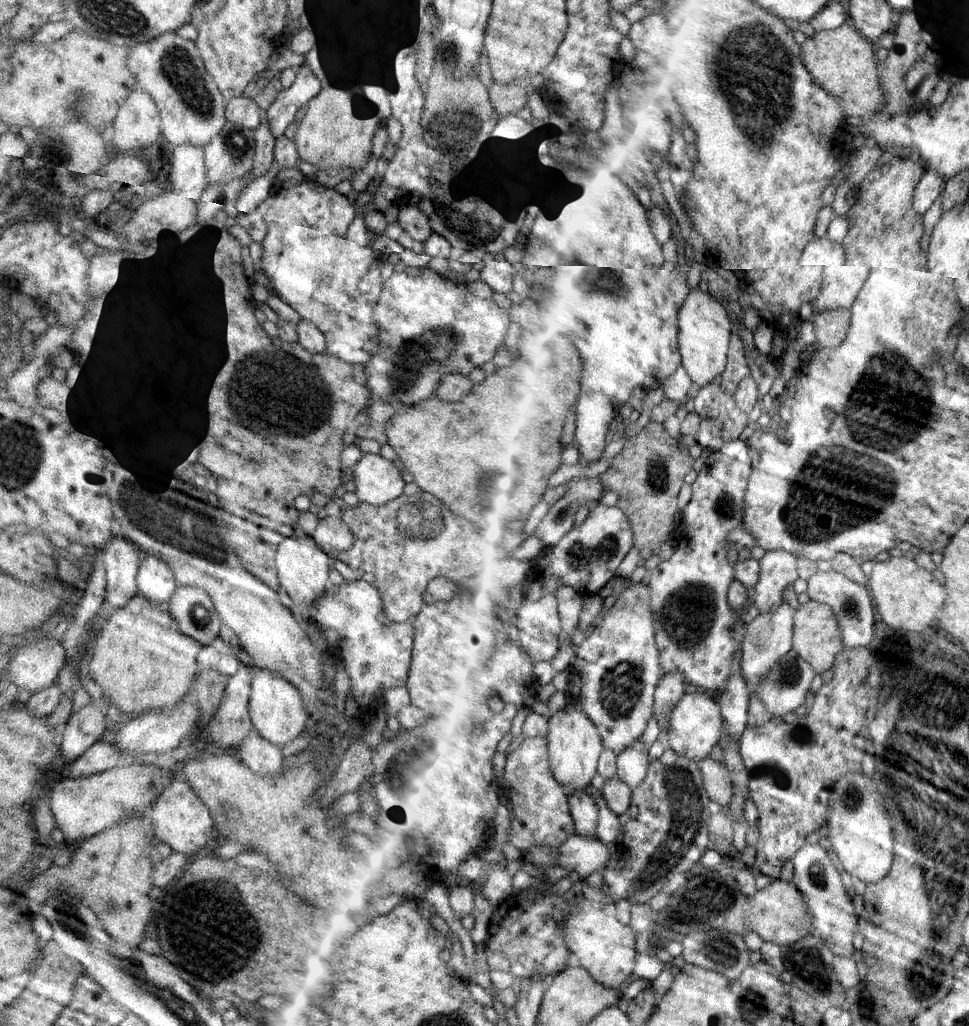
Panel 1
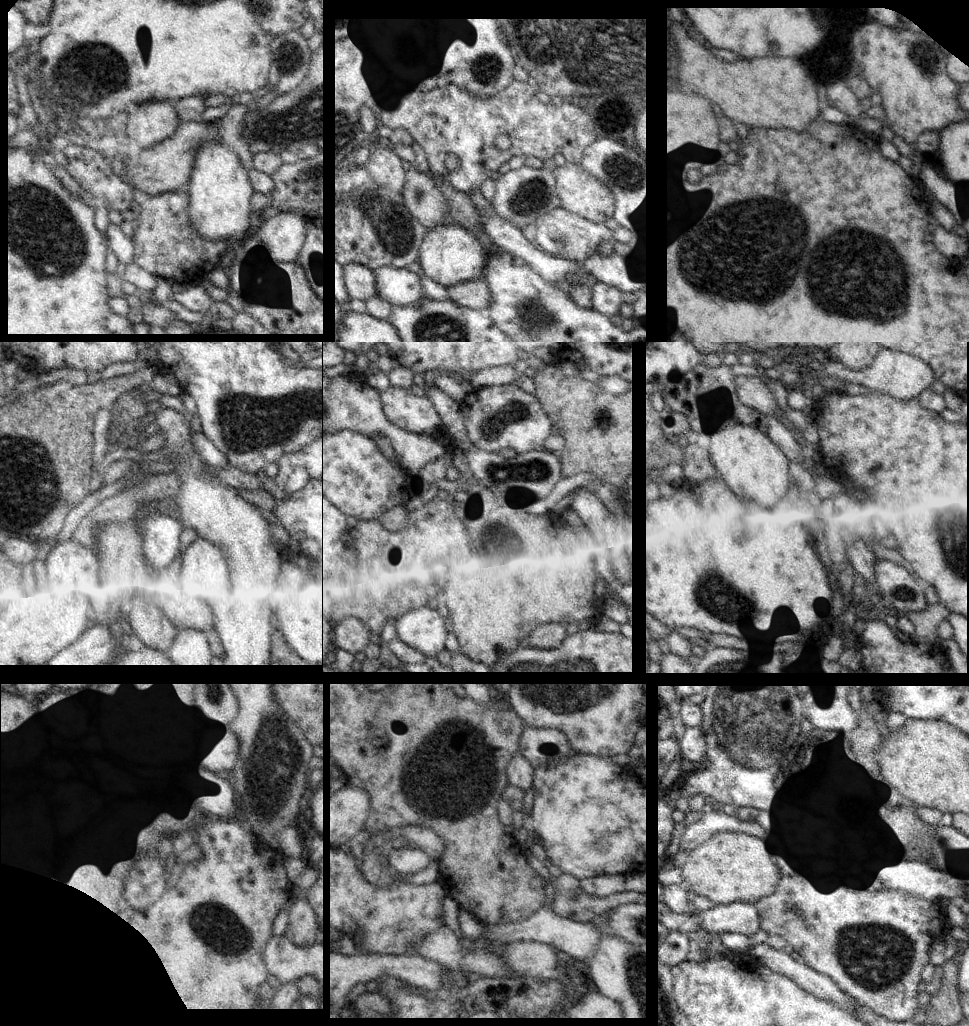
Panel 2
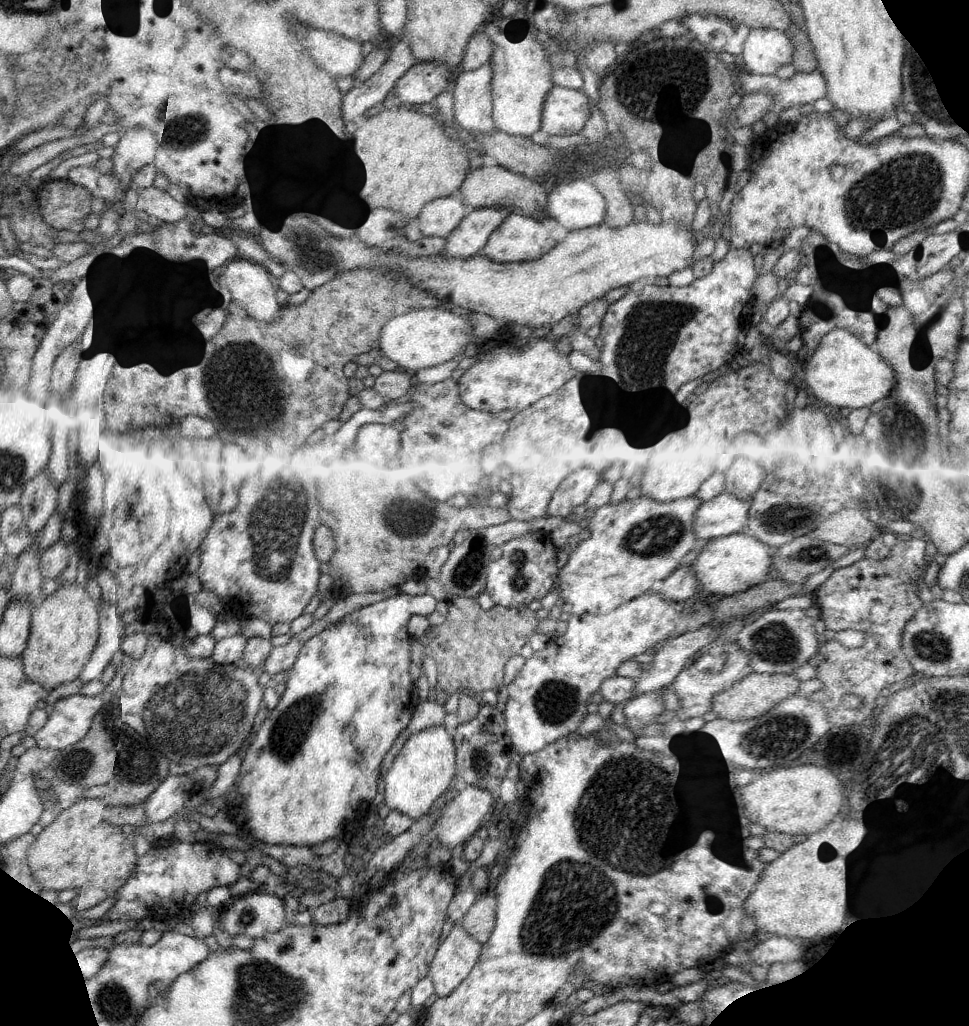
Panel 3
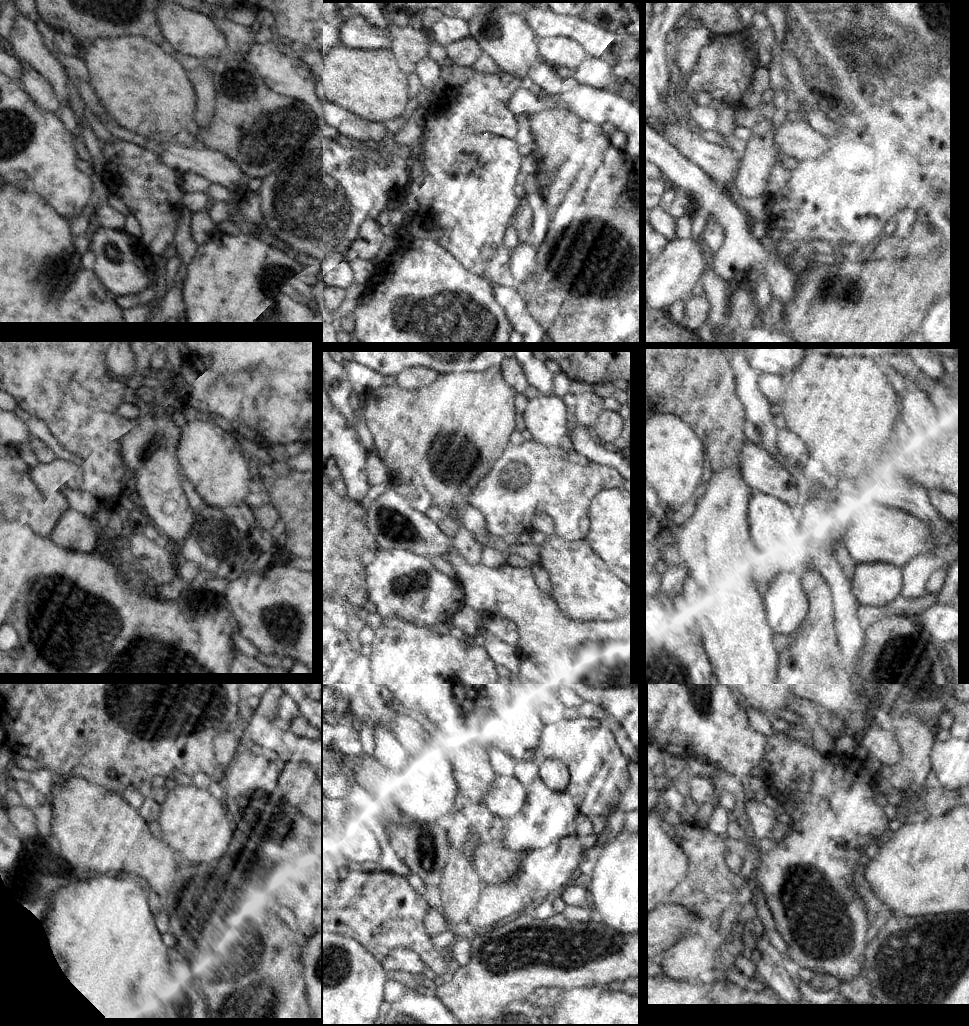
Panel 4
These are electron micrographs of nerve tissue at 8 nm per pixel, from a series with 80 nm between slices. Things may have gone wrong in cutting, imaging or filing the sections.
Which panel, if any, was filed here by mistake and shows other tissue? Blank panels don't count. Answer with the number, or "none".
none

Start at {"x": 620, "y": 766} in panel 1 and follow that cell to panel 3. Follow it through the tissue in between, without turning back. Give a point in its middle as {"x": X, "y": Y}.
{"x": 723, "y": 517}

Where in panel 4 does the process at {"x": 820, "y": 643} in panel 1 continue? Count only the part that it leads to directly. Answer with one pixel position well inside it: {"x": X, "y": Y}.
{"x": 299, "y": 782}

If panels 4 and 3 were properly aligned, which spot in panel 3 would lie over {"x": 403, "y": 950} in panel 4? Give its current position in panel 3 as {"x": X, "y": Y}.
{"x": 905, "y": 578}

